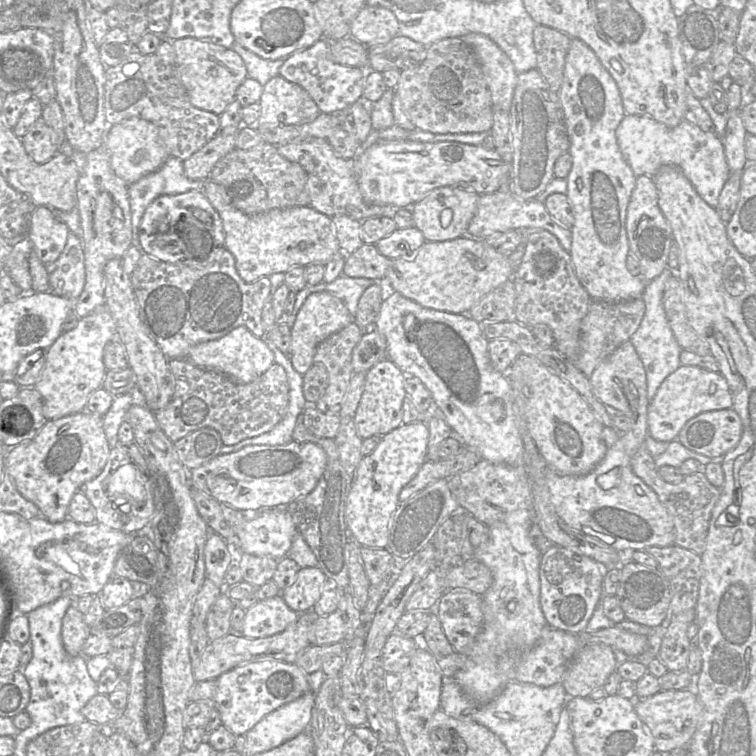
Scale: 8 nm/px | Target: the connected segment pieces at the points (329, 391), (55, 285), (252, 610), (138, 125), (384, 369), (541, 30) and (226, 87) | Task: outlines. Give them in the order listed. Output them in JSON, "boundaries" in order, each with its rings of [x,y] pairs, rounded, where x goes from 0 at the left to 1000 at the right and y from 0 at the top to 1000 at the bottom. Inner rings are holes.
{"boundaries":[[[[464,426],[460,431],[439,442],[419,458],[414,471],[414,479],[415,481],[425,480],[431,485],[434,492],[434,509],[422,529],[417,534],[407,536],[415,536],[422,544],[430,548],[448,549],[467,495],[466,466],[480,442],[481,438],[471,427]]],[[[91,308],[86,328],[77,343],[61,349],[66,386],[99,398],[108,388],[114,362],[107,317]]],[[[372,786],[343,794],[324,808],[317,839],[348,844],[376,835],[394,819],[396,811],[378,799]]],[[[173,157],[146,168],[138,196],[146,205],[151,229],[169,245],[209,225],[224,208],[205,164],[190,157]]],[[[507,474],[484,492],[481,517],[467,552],[478,579],[509,575],[533,560],[533,530],[538,522],[536,504],[537,496],[513,474]]],[[[709,33],[705,56],[710,77],[710,93],[728,118],[738,123],[745,107],[746,86],[755,50],[733,37]]],[[[257,50],[229,53],[228,61],[233,71],[235,102],[253,138],[291,153],[311,132],[313,118],[328,102],[319,75],[306,65]]]]}

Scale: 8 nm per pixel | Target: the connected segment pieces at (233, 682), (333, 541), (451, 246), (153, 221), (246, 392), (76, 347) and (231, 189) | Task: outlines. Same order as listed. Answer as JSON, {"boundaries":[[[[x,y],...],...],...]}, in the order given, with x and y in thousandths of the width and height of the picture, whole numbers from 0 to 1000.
{"boundaries":[[[[351,872],[316,880],[292,892],[279,930],[288,939],[294,959],[315,974],[324,972],[361,939],[410,913],[407,892],[392,877]]],[[[401,560],[393,561],[386,573],[389,582],[396,585],[414,585],[427,593],[433,602],[430,622],[419,638],[418,644],[406,655],[398,656],[381,667],[380,675],[414,729],[422,745],[421,750],[434,766],[440,766],[447,778],[447,807],[456,825],[455,849],[462,852],[470,840],[478,836],[480,811],[468,798],[467,779],[460,759],[460,718],[466,713],[456,688],[458,659],[462,644],[458,624],[450,611],[443,579],[425,579],[411,574]]],[[[612,312],[601,317],[562,320],[542,341],[525,341],[508,368],[512,380],[560,406],[601,415],[619,415],[643,389],[679,366],[673,339],[660,336],[640,316]]],[[[266,253],[234,258],[213,258],[192,278],[183,303],[185,329],[210,345],[269,354],[287,337],[287,328],[296,327],[295,294]]],[[[224,475],[222,484],[231,501],[230,521],[216,541],[204,545],[204,552],[228,585],[276,565],[288,571],[295,589],[310,589],[354,571],[380,544],[382,507],[377,488],[368,480],[327,508],[315,508],[290,491],[262,485],[247,475]]],[[[139,402],[104,422],[101,433],[83,439],[62,462],[60,485],[45,513],[56,525],[61,557],[112,542],[122,519],[135,512],[142,492],[136,479],[139,456],[153,448],[153,430]]],[[[356,189],[329,198],[308,197],[286,216],[276,237],[292,245],[303,259],[306,270],[324,283],[410,272],[403,225],[394,216],[373,208],[366,193]]]]}

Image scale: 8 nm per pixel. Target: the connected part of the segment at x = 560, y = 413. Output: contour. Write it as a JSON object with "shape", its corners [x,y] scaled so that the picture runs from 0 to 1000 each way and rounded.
{"shape":[[[689,468],[669,492],[672,501],[689,500],[701,515],[696,532],[697,565],[724,616],[743,628],[769,630],[783,623],[804,591],[796,579],[795,557],[770,524],[709,474]]]}

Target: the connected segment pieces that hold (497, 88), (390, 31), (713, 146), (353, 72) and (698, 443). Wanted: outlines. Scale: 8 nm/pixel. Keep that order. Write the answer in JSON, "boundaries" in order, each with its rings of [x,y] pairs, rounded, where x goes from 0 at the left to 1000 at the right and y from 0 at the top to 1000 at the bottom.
{"boundaries":[[[[620,44],[610,52],[628,69],[651,128],[655,146],[673,147],[685,97],[673,75],[647,49]]],[[[483,5],[467,26],[463,45],[484,62],[511,58],[528,48],[528,28],[519,15]]],[[[828,151],[815,171],[815,184],[827,214],[841,234],[864,234],[876,221],[892,220],[914,241],[926,261],[947,275],[950,261],[967,226],[958,204],[955,183],[946,175],[931,175],[909,159],[885,168],[860,153]]],[[[431,52],[421,53],[411,62],[390,69],[378,75],[369,91],[369,101],[399,115],[410,126],[423,148],[427,151],[446,151],[475,132],[480,127],[481,119],[484,91],[475,91],[443,83],[438,78],[439,56],[443,54],[435,54]]],[[[967,538],[930,545],[910,556],[896,582],[935,604],[956,604],[976,587],[981,570],[980,553]]]]}

